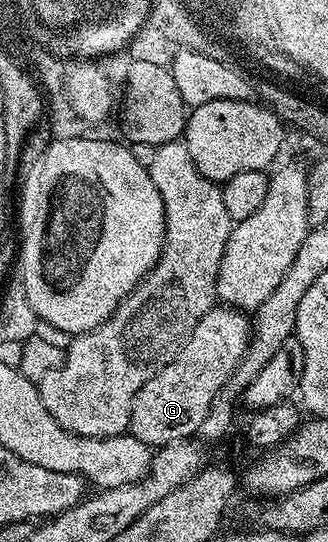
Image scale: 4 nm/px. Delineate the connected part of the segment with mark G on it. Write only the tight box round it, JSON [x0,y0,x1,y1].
[129,305,252,448]

